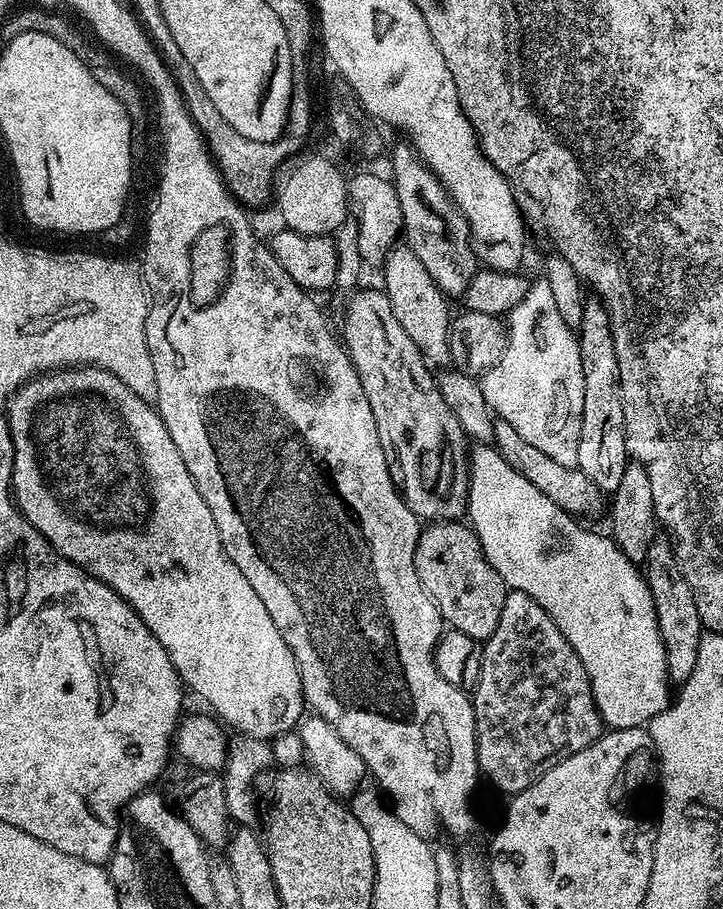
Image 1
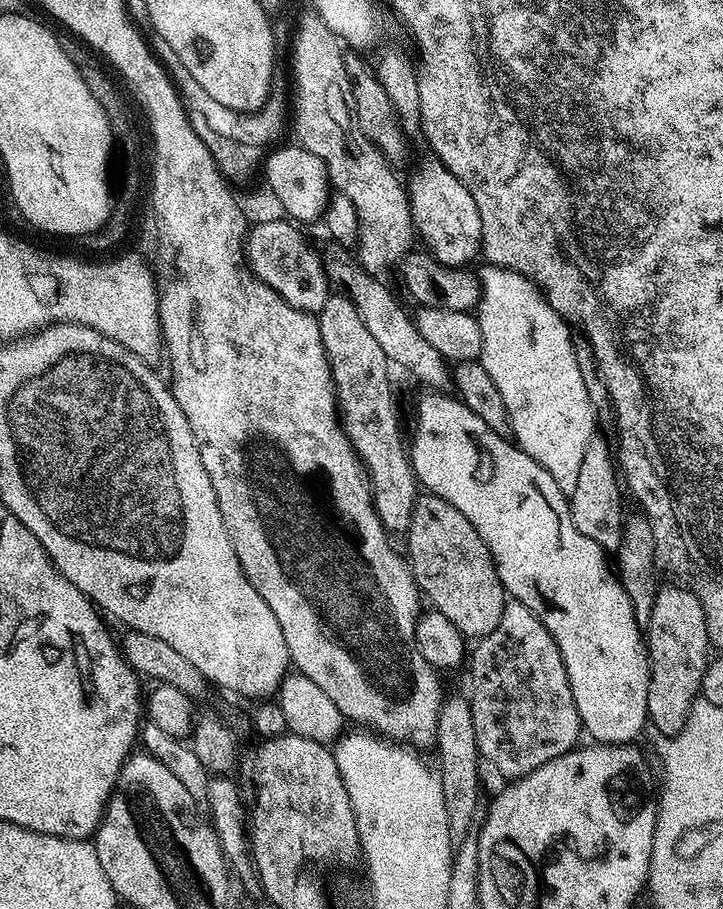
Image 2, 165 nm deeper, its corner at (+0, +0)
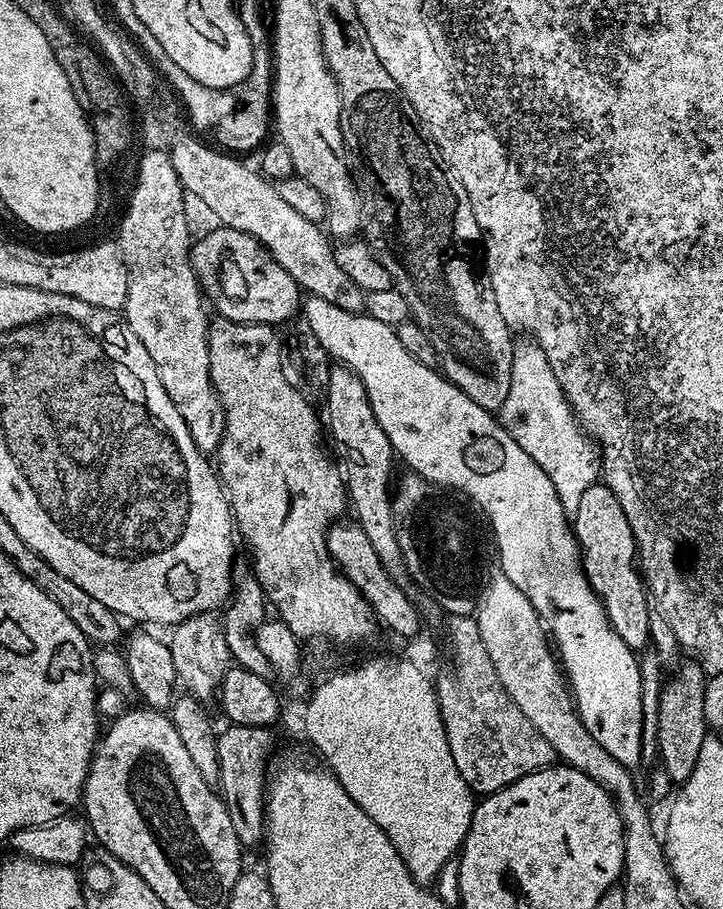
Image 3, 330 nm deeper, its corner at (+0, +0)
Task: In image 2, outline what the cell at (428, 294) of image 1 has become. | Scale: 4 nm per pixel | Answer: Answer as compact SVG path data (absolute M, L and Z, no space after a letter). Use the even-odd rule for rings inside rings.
M309 12L301 18L290 52L294 87L292 126L296 128L300 146L322 158L331 187L339 195L350 198L350 202L354 202L354 210L358 210L355 259L371 276L387 281L388 268L395 269L400 259L414 248L408 190L402 180L392 173L395 172L393 165L388 163L384 153L361 133L356 123L352 87L346 74L343 53L339 37L319 15Z

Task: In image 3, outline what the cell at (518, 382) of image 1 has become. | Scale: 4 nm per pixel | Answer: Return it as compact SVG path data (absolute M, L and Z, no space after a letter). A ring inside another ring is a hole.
M517 343L512 349L510 394L506 394L506 402L498 409L498 416L514 442L518 442L518 446L522 446L522 450L542 466L546 478L554 482L558 502L562 502L564 513L572 518L578 510L582 493L601 479L598 445L591 435L582 431L581 421L540 345L527 343Z

